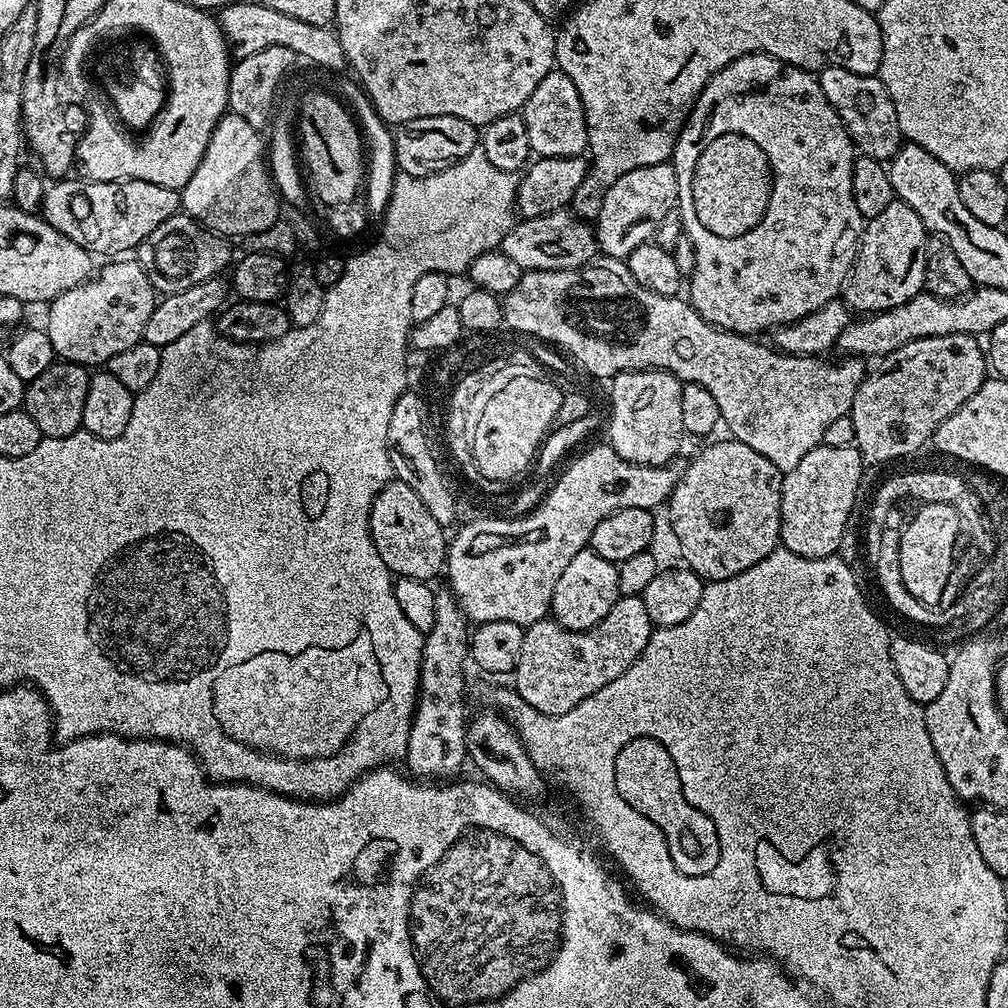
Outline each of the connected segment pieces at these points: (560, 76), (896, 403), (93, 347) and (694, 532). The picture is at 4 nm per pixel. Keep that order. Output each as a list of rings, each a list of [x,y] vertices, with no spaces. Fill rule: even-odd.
[[[553,70],[538,82],[534,94],[524,103],[522,115],[526,122],[526,134],[530,134],[530,146],[537,157],[584,156],[588,151],[588,131],[582,98],[565,72]]]
[[[959,332],[949,336],[931,336],[906,342],[888,356],[875,361],[876,369],[869,371],[860,383],[858,394],[852,403],[851,418],[854,422],[855,447],[869,465],[884,464],[887,460],[900,460],[912,456],[933,434],[982,386],[986,379],[986,352],[975,335]]]
[[[116,258],[105,264],[101,272],[99,269],[74,290],[58,294],[47,305],[46,331],[61,361],[104,366],[114,354],[143,341],[146,322],[150,322],[158,303],[156,288],[135,258]]]
[[[734,438],[727,439],[728,440],[720,440],[717,444],[706,445],[705,448],[689,462],[688,468],[686,464],[686,467],[681,471],[679,482],[674,486],[672,495],[669,496],[666,501],[668,520],[672,523],[672,532],[676,535],[677,542],[680,543],[680,552],[684,555],[683,563],[691,568],[693,572],[697,572],[700,579],[705,582],[734,578],[738,574],[742,574],[742,570],[750,570],[750,566],[762,562],[771,552],[777,551],[778,545],[780,544],[780,486],[782,483],[782,473],[776,469],[774,462],[762,458],[762,454],[758,454],[758,450],[750,450],[750,446],[746,446]]]

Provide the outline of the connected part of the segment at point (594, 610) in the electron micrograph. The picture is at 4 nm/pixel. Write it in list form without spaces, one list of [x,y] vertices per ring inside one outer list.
[[[586,547],[562,570],[562,578],[554,585],[554,598],[550,609],[551,619],[571,632],[585,632],[592,628],[616,605],[621,597],[618,590],[618,570],[606,558],[598,558],[591,547]]]

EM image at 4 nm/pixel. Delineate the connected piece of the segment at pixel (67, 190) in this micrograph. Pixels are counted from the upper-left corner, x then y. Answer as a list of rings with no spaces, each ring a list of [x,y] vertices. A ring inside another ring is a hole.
[[[60,178],[47,185],[42,215],[50,226],[54,226],[54,230],[66,234],[66,238],[78,242],[78,246],[82,246],[97,257],[112,258],[117,254],[131,253],[150,233],[158,230],[158,226],[162,226],[166,218],[177,215],[182,208],[182,196],[177,189],[158,186],[154,182],[146,182],[139,178],[119,182],[98,182],[87,178],[80,179],[81,181],[72,179]]]

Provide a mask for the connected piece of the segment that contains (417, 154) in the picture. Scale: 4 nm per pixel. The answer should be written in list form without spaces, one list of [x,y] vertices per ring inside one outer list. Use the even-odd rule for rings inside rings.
[[[450,114],[414,118],[399,125],[394,132],[396,168],[406,176],[435,176],[443,168],[451,168],[460,160],[477,151],[477,125],[466,122],[466,118],[454,118]]]

